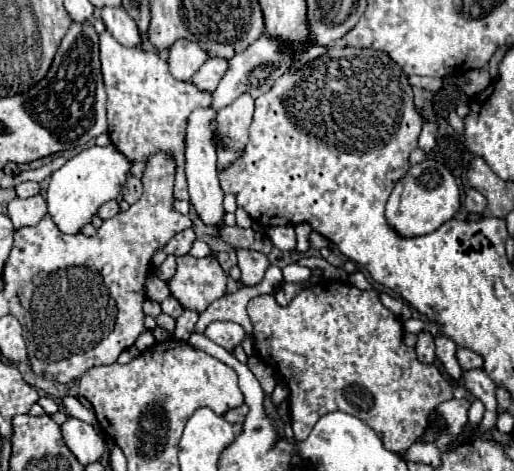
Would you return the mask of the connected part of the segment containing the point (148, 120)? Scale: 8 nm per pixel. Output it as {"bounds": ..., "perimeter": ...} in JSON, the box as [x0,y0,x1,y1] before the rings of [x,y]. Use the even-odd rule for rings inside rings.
{"bounds":[99,31,211,201],"perimeter":[[[103,31],[99,35],[101,45],[101,73],[107,91],[107,121],[111,143],[125,153],[131,161],[145,161],[157,151],[175,157],[175,197],[189,201],[187,181],[185,181],[185,127],[187,115],[195,107],[207,107],[211,103],[211,93],[199,91],[193,83],[183,83],[173,79],[167,61],[155,51],[145,51],[141,47],[125,47],[117,43],[111,33]]]}

